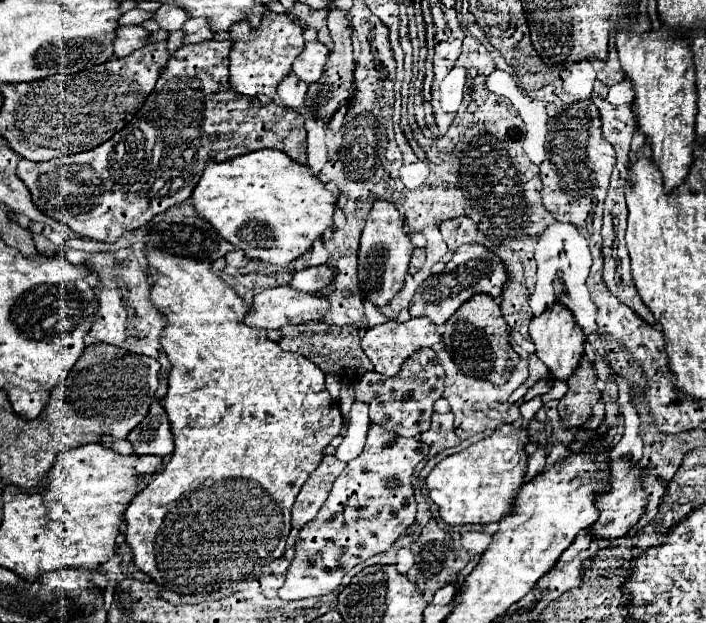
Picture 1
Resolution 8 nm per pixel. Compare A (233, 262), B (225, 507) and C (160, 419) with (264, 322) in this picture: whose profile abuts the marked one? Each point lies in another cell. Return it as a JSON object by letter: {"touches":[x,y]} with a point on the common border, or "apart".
{"A":"apart","B":{"touches":[247,323]},"C":"apart"}

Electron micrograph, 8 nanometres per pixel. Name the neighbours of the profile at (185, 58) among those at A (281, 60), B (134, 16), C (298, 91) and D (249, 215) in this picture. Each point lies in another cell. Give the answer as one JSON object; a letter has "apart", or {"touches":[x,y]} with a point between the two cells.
{"A":{"touches":[251,97]},"B":"apart","C":{"touches":[286,108]},"D":{"touches":[242,154]}}

